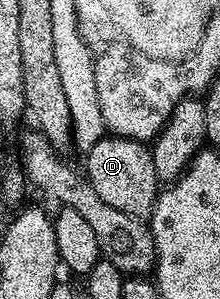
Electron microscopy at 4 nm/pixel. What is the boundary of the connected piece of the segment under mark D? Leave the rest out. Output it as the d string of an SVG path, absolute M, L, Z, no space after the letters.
M108 134L85 153L85 159L87 180L101 201L113 205L113 209L121 209L121 213L129 213L135 219L150 216L161 190L161 181L157 177L157 169L153 169L151 149L146 142Z

